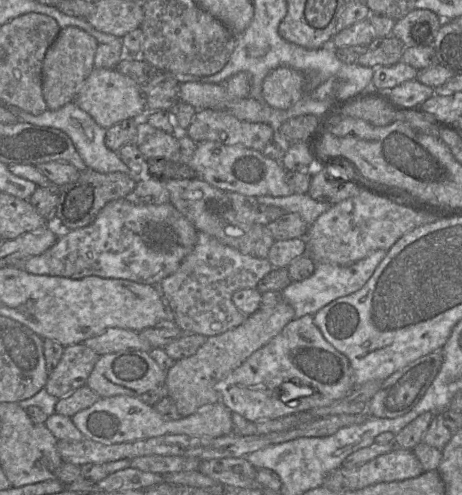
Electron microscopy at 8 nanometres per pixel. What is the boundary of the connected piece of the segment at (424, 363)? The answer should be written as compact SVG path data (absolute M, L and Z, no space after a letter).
M442 349L420 357L381 382L380 389L369 401L366 414L377 418L397 418L411 411L424 396L443 363Z

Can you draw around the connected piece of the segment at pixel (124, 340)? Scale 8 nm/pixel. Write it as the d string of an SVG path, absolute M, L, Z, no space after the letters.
M107 328L105 331L83 342L99 356L124 349L138 349L149 353L152 346L138 332L123 328Z

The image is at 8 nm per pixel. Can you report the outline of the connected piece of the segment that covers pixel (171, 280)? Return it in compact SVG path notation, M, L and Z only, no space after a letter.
M198 232L193 250L182 260L179 268L159 283L159 291L173 314L174 323L184 334L199 334L206 338L222 334L238 327L246 320L233 303L232 295L240 289L256 288L258 282L265 277L273 266L267 258L256 258L242 254L238 250L220 243L216 238Z

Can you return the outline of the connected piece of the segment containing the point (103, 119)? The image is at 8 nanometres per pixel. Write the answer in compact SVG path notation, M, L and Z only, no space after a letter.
M94 68L72 102L105 129L129 118L144 119L147 114L145 95L131 78L119 73L115 68Z

